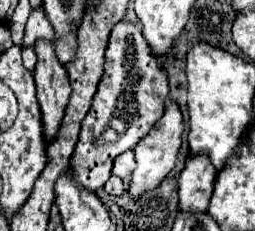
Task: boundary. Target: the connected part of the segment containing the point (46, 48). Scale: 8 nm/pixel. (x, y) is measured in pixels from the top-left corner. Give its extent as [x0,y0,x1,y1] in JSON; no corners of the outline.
[34,39,70,143]

